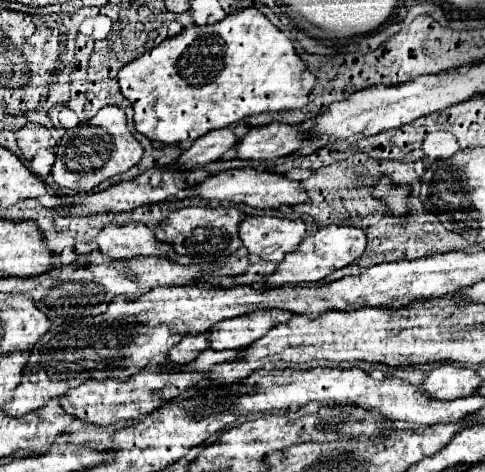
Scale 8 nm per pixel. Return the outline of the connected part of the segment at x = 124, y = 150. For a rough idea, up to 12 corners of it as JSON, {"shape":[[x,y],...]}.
{"shape":[[123,109],[67,129],[51,177],[89,193],[143,157]]}

